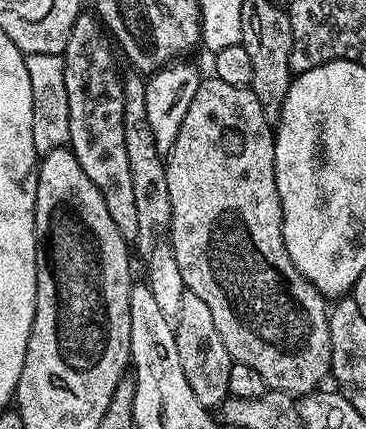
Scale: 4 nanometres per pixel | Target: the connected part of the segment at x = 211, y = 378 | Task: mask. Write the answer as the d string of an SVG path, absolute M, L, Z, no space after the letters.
M186 290L179 307L179 316L175 319L175 344L179 344L179 364L183 364L183 373L187 376L187 384L191 384L191 392L195 392L195 400L206 408L220 407L229 397L227 376L231 372L234 361L223 344L223 336L219 336L219 328L215 328L215 320L207 309L207 303L195 292Z

